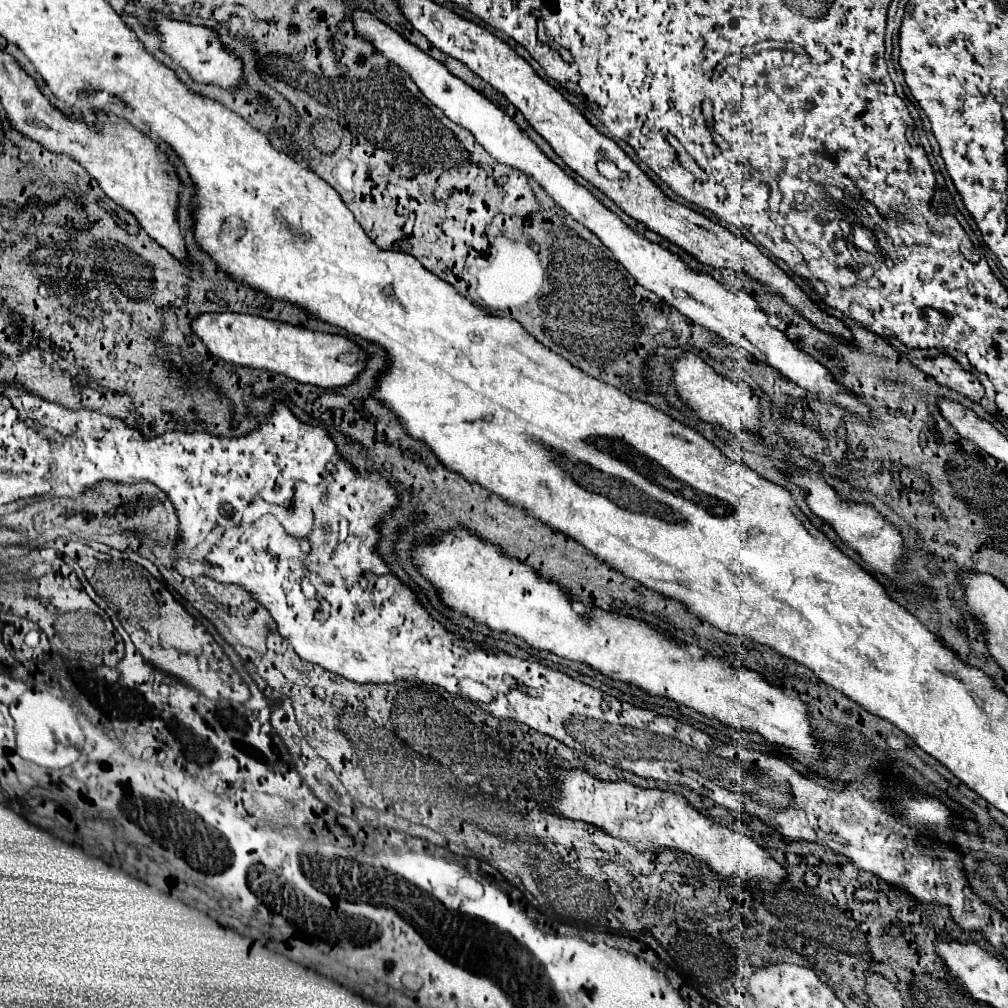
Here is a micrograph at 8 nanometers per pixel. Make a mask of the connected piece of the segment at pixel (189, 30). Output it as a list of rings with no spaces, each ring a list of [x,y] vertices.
[[[154,12],[152,22],[156,24],[158,32],[160,32],[160,40],[162,40],[162,50],[176,60],[180,66],[184,66],[188,70],[188,74],[202,84],[216,84],[224,90],[232,90],[234,86],[240,84],[242,78],[242,62],[234,56],[230,56],[224,46],[220,44],[218,36],[214,30],[204,28],[204,26],[194,26],[194,24],[186,24],[186,22],[178,22],[168,18],[166,14]]]

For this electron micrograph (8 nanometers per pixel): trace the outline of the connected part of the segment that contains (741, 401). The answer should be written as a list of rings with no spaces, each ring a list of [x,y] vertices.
[[[686,352],[684,358],[674,360],[674,384],[680,392],[680,398],[684,404],[688,404],[702,420],[720,424],[730,432],[744,432],[744,430],[756,430],[758,418],[760,418],[760,400],[754,396],[754,392],[734,380],[718,376],[704,360],[694,356],[692,352]]]

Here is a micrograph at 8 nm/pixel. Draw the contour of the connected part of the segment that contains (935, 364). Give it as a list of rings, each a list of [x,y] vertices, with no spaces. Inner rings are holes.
[[[950,356],[922,358],[918,368],[924,370],[928,376],[932,376],[938,384],[948,386],[948,388],[956,390],[958,394],[986,406],[986,396],[984,396],[982,386],[978,384],[978,380],[972,374],[968,374],[966,370],[962,370],[960,364],[956,364]]]

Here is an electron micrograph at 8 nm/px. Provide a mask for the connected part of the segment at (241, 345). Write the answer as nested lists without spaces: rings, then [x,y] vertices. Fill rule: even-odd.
[[[204,314],[192,322],[196,336],[208,346],[214,356],[226,362],[266,368],[286,374],[302,384],[320,388],[338,388],[354,384],[366,368],[366,352],[352,340],[340,334],[316,332],[302,326],[292,326],[276,320],[266,320],[250,314]]]

